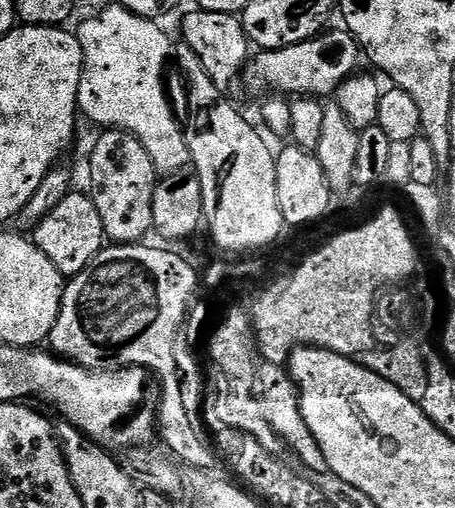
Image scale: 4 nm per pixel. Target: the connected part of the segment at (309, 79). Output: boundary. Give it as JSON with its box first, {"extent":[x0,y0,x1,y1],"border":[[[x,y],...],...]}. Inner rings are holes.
{"extent":[244,29,362,99],"border":[[[344,29],[317,34],[310,40],[288,48],[263,50],[245,68],[244,83],[268,87],[271,92],[289,96],[308,96],[322,99],[335,94],[341,83],[355,74],[362,53],[351,33]]]}

